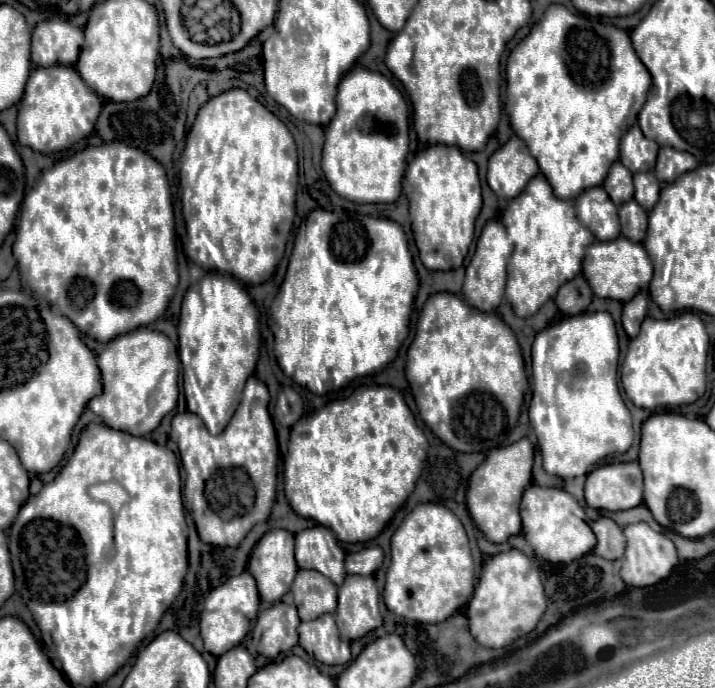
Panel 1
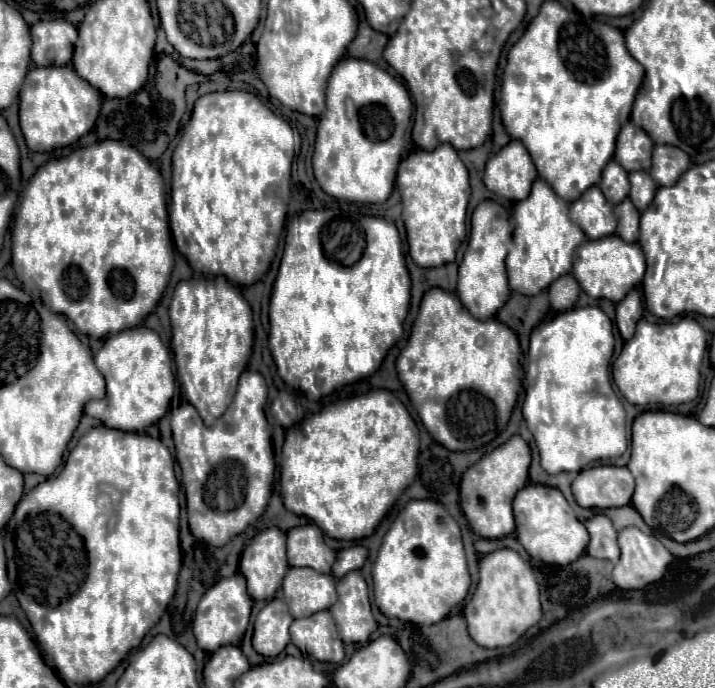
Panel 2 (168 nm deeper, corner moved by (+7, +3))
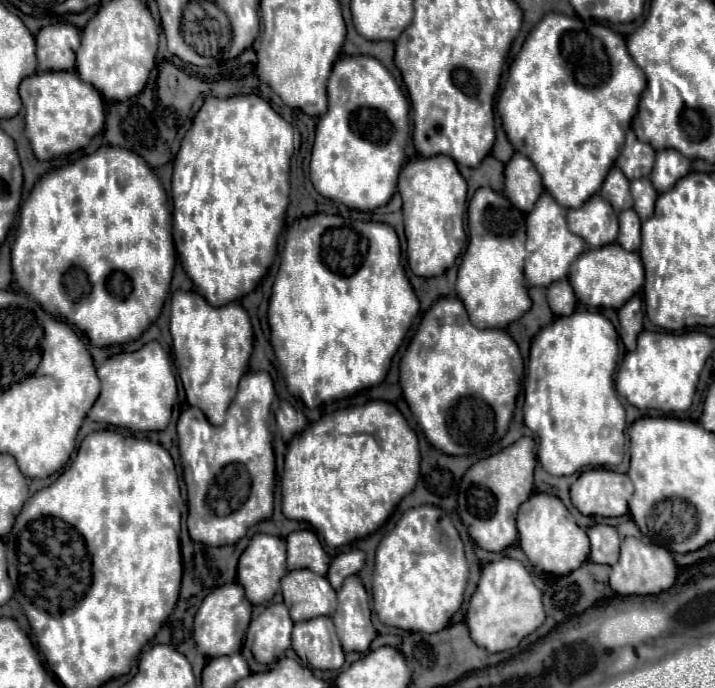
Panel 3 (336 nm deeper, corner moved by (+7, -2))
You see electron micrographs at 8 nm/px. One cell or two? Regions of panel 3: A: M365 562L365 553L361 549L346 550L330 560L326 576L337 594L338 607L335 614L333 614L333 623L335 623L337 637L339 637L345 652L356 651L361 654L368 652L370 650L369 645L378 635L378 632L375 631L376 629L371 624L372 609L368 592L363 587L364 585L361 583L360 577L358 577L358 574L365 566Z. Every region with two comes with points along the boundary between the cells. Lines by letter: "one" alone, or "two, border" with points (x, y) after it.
A: two, border (357, 574), (347, 576), (336, 592)

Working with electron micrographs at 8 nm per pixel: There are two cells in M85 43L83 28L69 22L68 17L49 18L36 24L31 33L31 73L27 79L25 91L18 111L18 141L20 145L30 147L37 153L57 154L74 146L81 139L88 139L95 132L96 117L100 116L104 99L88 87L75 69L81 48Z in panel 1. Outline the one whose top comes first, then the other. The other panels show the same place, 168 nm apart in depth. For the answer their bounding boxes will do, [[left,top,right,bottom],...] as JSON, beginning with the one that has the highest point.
[[31,17,83,66],[18,64,104,154]]

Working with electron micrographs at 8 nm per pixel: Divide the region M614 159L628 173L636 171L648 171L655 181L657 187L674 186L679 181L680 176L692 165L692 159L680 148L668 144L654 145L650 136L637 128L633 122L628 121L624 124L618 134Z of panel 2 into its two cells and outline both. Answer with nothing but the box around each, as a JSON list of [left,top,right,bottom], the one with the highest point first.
[[614,122,653,173],[648,144,692,187]]

